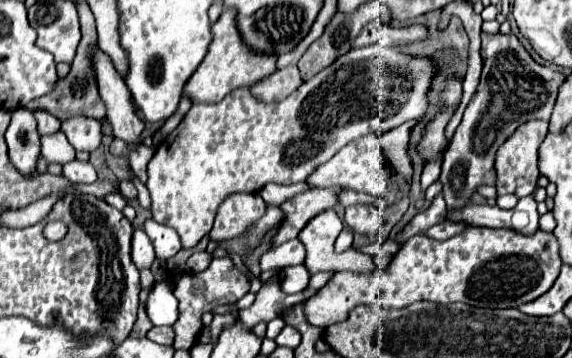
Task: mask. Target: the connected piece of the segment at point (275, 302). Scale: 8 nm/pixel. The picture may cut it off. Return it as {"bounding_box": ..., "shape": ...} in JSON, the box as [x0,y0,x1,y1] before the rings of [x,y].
{"bounding_box":[239,281,317,329],"shape":[[[279,281],[275,283],[263,283],[261,291],[257,293],[257,299],[255,303],[249,307],[249,309],[243,309],[239,313],[241,321],[245,323],[247,329],[253,329],[259,321],[271,321],[277,317],[277,311],[281,309],[287,309],[291,305],[297,305],[297,303],[303,303],[307,301],[309,297],[313,297],[317,291],[315,289],[307,289],[307,291],[301,291],[297,295],[287,295],[283,293]]]}

